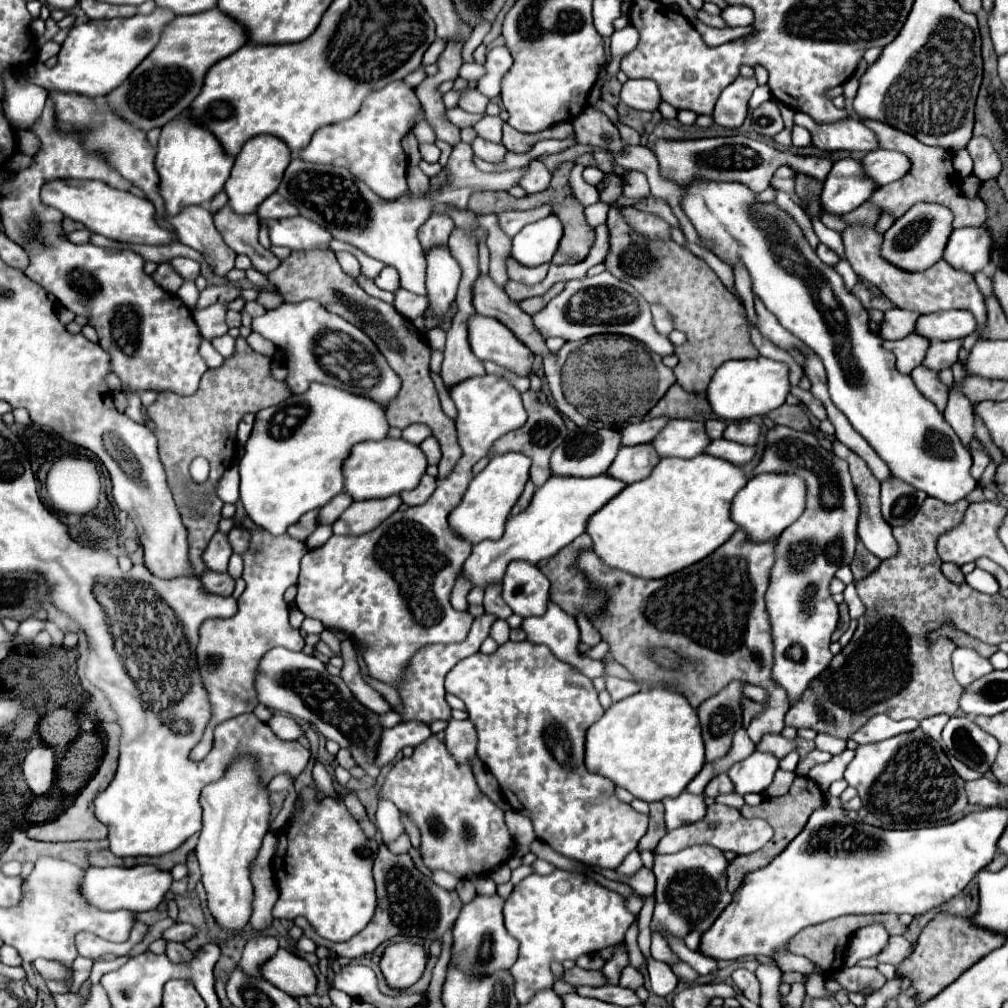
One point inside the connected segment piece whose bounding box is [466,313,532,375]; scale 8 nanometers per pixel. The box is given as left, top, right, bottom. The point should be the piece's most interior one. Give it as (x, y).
(489, 339)

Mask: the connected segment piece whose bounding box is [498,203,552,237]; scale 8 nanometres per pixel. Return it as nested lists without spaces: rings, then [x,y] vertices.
[[[546,203],[542,207],[536,207],[536,209],[530,209],[530,211],[504,211],[500,213],[500,227],[504,229],[504,233],[508,237],[514,237],[524,225],[528,223],[534,223],[538,219],[544,219],[552,213],[552,205]]]

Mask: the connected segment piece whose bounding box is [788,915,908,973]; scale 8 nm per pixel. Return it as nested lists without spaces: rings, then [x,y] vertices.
[[[846,915],[846,917],[838,917],[838,919],[832,919],[832,921],[826,921],[826,923],[818,923],[818,925],[812,925],[812,927],[806,927],[802,929],[788,945],[790,953],[796,953],[796,955],[802,955],[806,959],[810,959],[814,965],[818,965],[824,973],[828,973],[830,969],[836,971],[844,965],[844,949],[850,941],[850,937],[860,929],[860,927],[866,927],[870,923],[884,923],[884,925],[892,925],[892,935],[904,935],[906,933],[906,925],[900,923],[898,915]]]

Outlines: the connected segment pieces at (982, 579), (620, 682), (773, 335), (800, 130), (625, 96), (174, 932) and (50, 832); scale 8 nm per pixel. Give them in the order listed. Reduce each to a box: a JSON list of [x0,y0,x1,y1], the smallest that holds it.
[[966,569,998,593],[606,675,642,701],[754,299,806,349],[792,125,812,147],[620,79,660,111],[168,923,196,943],[28,723,120,841]]

